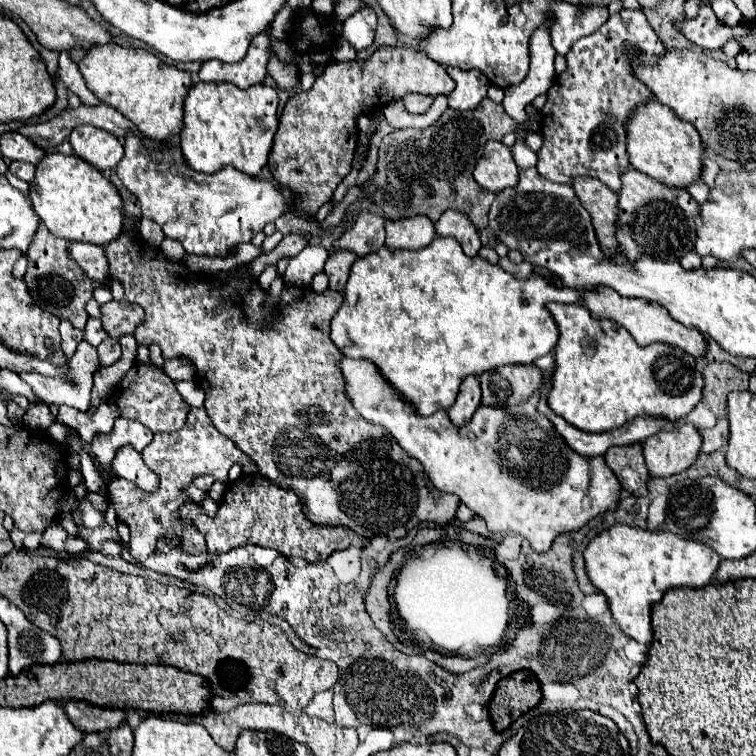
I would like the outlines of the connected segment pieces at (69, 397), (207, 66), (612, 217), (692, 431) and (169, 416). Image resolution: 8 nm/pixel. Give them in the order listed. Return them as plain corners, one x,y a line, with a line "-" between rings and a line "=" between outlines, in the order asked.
80,342
74,356
72,356
72,362
68,362
70,366
70,376
66,380
62,378
48,378
44,374
36,374
36,372
30,372
30,374
22,374
22,378
32,386
32,390
36,392
36,396
46,402
46,404
68,404
68,406
74,406
82,412
86,412
90,408
90,392
92,392
92,374
94,370
100,368
100,362
98,362
98,352
94,346
90,346
88,342
=
258,34
244,60
236,64
224,64
216,60
208,60
200,68
200,80
212,80
212,82
232,82
240,88
248,88
254,84
260,84
264,80
266,64
270,58
270,36
268,34
=
574,178
572,188
580,196
582,206
592,218
596,238
604,256
614,256
616,242
616,218
618,218
618,196
604,182
596,178
=
682,422
642,442
642,454
652,478
666,478
690,468
700,452
700,434
694,424
=
136,360
136,364
126,372
120,384
114,390
114,402
120,408
120,416
128,420
138,420
154,432
172,432
180,430
186,422
190,406
176,390
176,384
158,368

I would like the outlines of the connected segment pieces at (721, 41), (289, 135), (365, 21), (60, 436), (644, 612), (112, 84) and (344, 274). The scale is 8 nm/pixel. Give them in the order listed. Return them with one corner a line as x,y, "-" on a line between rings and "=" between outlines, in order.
702,6
700,14
696,18
684,18
674,24
686,40
690,40
694,46
700,46
704,50
718,50
722,48
728,40
742,36
742,28
728,28
724,26
712,12
710,6
=
382,46
364,62
332,62
308,92
298,92
286,102
268,168
280,186
294,190
298,214
314,216
352,170
358,142
356,118
360,114
384,108
388,102
408,92
438,96
450,94
452,88
454,80
448,76
446,68
412,48
=
364,6
344,20
344,38
356,48
364,50
374,42
376,32
376,14
372,8
=
54,422
50,428
48,428
48,434
52,436
52,440
54,442
64,442
68,436
70,436
70,430
64,426
64,424
60,424
60,422
=
614,524
594,536
584,550
584,566
590,582
606,596
612,618
622,632
636,642
652,642
650,610
666,590
678,586
702,588
714,578
720,556
702,542
692,542
664,530
644,530
=
116,42
92,46
78,62
78,68
90,92
102,104
108,104
130,118
148,138
170,140
180,134
182,104
192,86
192,76
188,72
156,60
148,50
128,50
=
334,250
334,252
330,252
330,258
326,262
324,272
330,278
330,288
332,290
344,292
344,286
348,282
348,274
350,274
350,268
356,262
356,258
358,256
352,254
352,252
348,252
348,250
338,250
338,252

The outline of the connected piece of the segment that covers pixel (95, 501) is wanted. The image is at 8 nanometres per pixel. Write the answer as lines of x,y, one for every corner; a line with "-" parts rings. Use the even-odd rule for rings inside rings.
86,490
86,496
84,496
98,512
106,512
106,508
108,508
108,502
106,502
106,498
102,496
102,494
98,494
98,492
90,492
90,490

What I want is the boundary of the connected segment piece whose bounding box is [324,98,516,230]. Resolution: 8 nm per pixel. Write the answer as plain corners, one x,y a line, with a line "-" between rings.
484,98
476,110
468,112
456,112
448,108
432,126
424,130
394,130
382,140
374,180
364,186
348,188
342,202
336,204
334,210
326,216
324,228
334,228
348,204
358,200
362,194
368,194
384,210
386,220
422,214
436,222
446,210
458,210
466,214
476,228
486,228
494,194
478,186
472,178
472,172
482,156
482,146
490,140
502,140
508,132
514,130
516,122
500,104
494,104
490,98

